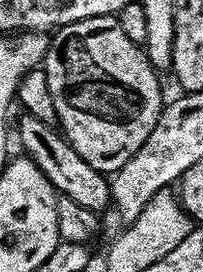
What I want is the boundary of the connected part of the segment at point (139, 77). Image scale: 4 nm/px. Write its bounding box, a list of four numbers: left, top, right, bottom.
[42,16,162,175]

